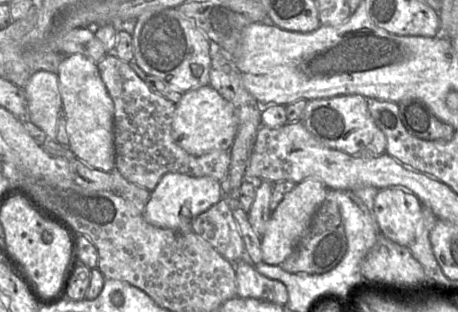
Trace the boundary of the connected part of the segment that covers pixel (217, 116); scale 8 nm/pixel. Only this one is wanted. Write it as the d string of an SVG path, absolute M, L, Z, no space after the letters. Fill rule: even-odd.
M209 85L183 93L176 104L172 136L178 146L191 155L202 156L214 151L230 150L236 132L237 117L232 104Z

